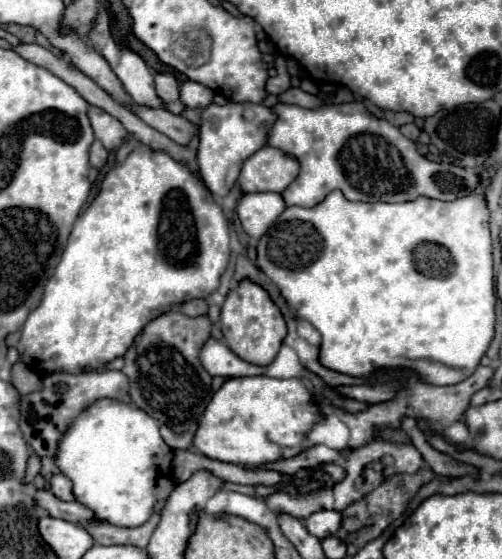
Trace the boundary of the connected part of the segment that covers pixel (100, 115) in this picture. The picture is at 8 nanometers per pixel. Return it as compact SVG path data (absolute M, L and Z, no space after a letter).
M90 107L88 117L90 117L96 139L100 139L108 151L118 149L118 145L126 135L126 129L122 127L122 123L98 107Z

